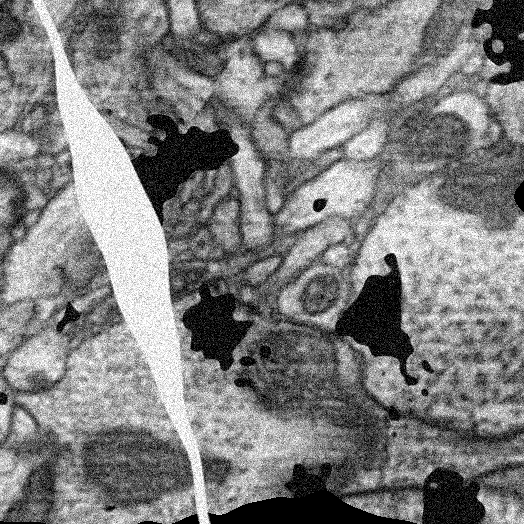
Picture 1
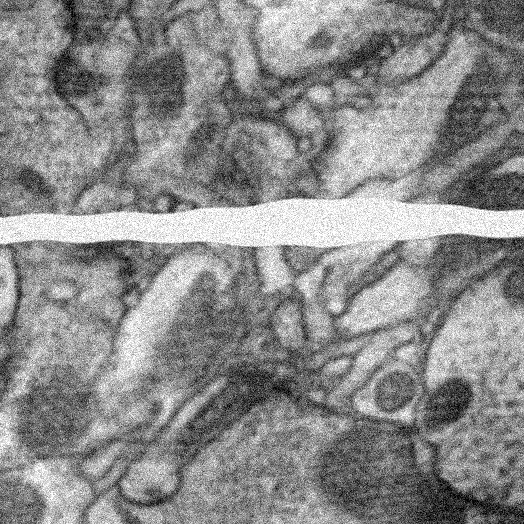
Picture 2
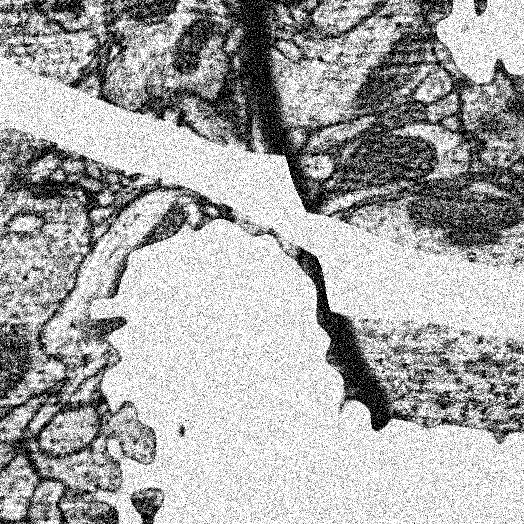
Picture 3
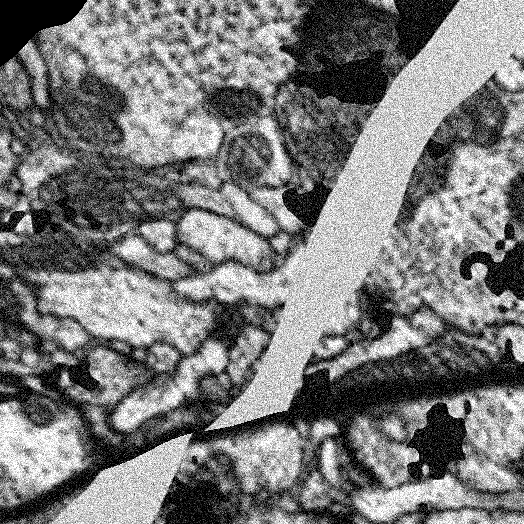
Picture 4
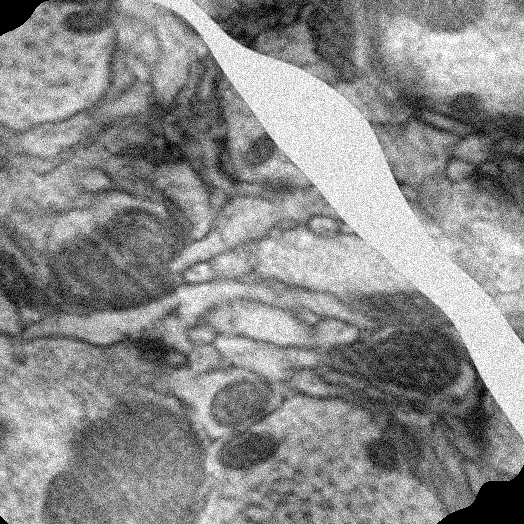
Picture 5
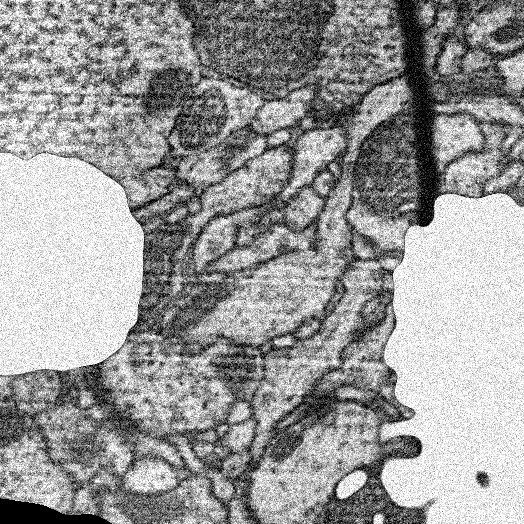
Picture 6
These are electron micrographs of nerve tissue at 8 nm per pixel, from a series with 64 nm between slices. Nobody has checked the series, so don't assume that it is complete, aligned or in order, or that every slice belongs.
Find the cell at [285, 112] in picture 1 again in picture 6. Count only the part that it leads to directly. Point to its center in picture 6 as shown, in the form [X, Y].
[308, 327]

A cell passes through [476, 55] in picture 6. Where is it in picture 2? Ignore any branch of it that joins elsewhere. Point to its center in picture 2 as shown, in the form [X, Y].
[94, 467]

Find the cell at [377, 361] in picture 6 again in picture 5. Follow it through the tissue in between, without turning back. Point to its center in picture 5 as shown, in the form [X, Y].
[316, 65]

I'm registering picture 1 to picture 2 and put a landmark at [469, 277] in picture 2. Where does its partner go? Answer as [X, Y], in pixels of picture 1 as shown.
[402, 183]

